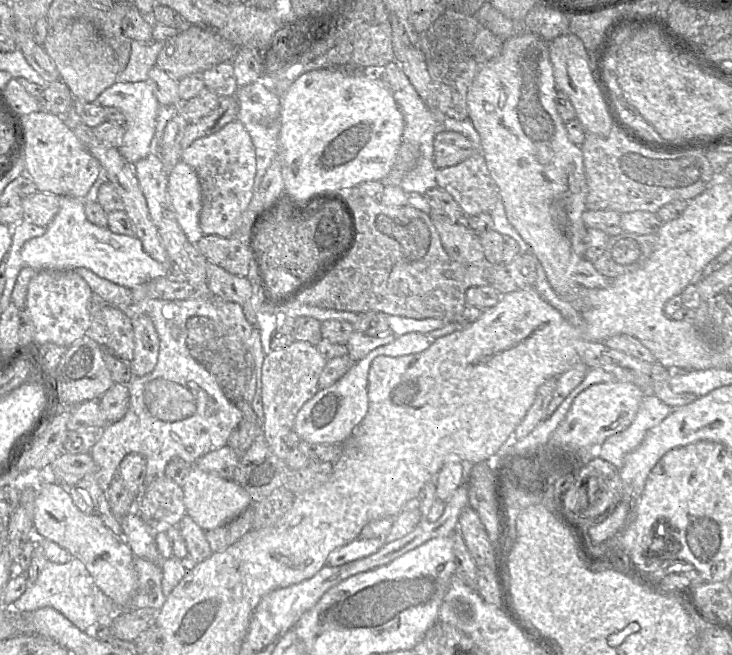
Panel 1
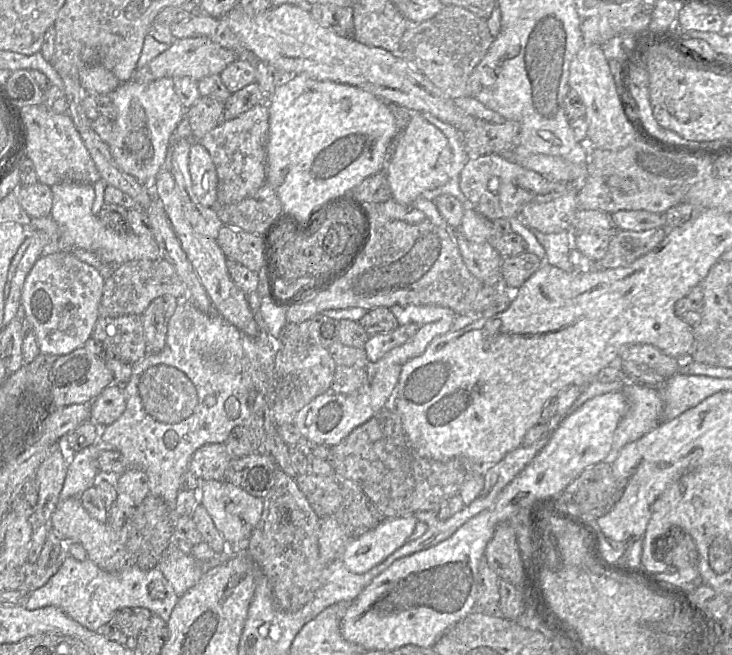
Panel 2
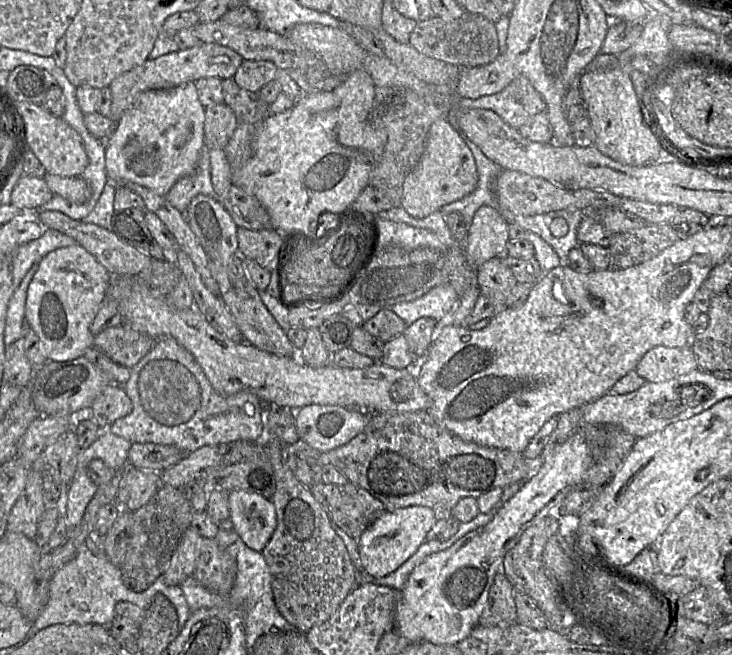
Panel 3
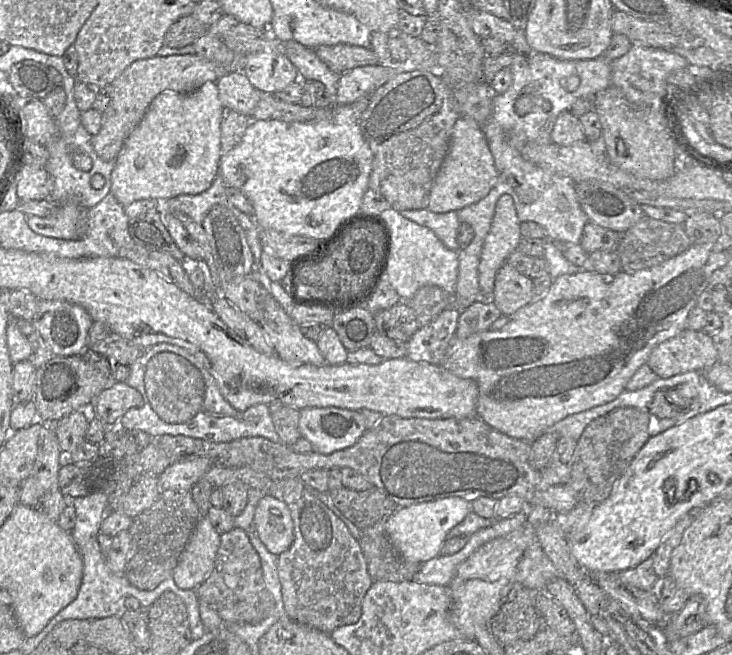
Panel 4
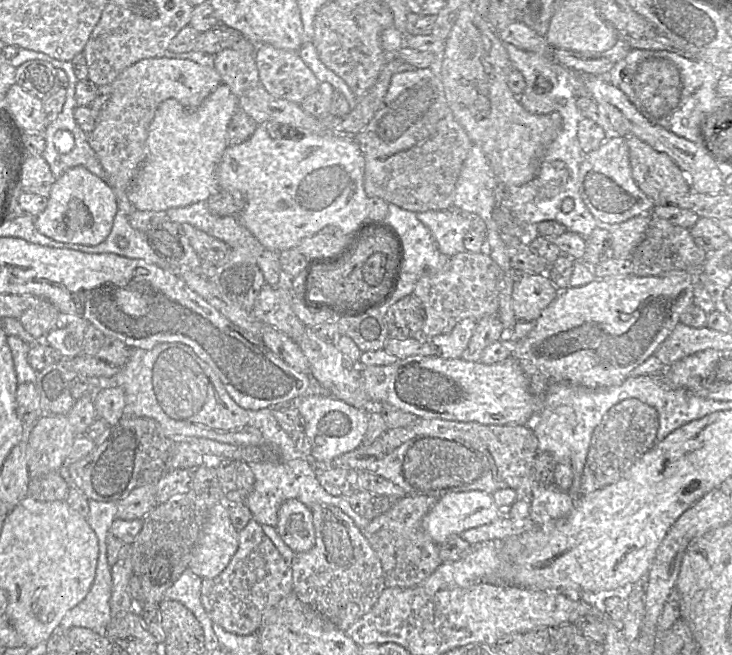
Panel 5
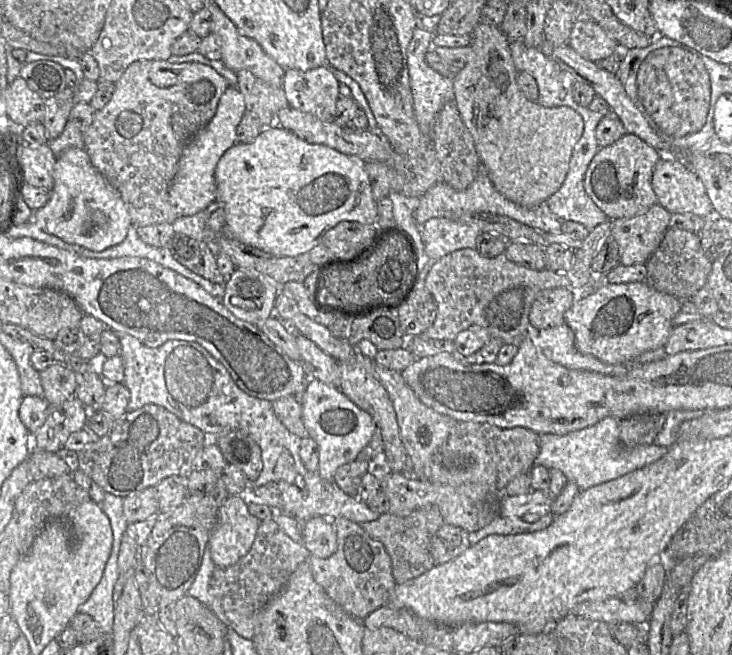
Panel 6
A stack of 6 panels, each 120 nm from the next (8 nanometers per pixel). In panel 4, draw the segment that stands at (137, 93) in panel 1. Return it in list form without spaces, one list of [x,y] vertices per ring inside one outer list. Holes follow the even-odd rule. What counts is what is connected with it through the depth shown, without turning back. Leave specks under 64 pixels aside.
[[[206,82],[189,93],[164,91],[148,107],[143,119],[125,140],[111,172],[111,193],[124,207],[137,200],[164,201],[179,195],[197,195],[210,188],[219,173],[223,107],[216,82]]]

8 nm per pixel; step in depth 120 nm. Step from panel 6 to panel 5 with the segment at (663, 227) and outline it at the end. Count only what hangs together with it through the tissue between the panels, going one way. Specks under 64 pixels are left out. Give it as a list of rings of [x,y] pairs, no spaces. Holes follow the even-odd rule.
[[[642,213],[618,224],[598,223],[612,234],[614,258],[630,258],[633,250],[644,238],[651,220],[650,213]]]

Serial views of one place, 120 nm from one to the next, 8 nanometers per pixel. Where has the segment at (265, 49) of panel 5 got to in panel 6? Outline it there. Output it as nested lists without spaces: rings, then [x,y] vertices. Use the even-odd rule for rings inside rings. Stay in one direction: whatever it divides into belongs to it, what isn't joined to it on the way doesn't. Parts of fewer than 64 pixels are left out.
[[[326,66],[307,71],[285,69],[282,89],[289,106],[334,122],[340,83]]]

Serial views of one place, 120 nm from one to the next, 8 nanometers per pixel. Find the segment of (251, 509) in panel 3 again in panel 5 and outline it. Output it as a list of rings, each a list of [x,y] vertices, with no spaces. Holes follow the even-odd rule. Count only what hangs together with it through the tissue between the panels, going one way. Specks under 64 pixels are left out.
[[[291,499],[281,505],[276,530],[294,553],[309,551],[315,544],[312,512],[300,501]]]

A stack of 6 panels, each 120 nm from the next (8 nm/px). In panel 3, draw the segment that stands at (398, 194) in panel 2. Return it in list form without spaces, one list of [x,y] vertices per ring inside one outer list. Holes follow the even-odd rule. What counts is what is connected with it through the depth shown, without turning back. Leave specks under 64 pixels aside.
[[[443,117],[431,125],[425,151],[403,182],[400,206],[412,216],[424,218],[470,194],[477,188],[478,182],[476,162],[466,138]]]

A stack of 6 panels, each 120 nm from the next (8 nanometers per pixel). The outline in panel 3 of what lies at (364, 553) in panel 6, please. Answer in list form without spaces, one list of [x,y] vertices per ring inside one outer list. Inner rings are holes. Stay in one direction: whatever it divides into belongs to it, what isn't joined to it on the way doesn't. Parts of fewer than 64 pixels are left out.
[[[277,438],[268,444],[268,459],[276,483],[271,501],[276,510],[277,526],[261,553],[271,574],[278,611],[298,631],[306,633],[327,621],[357,586],[357,569],[328,513],[284,463],[281,447],[289,445]]]

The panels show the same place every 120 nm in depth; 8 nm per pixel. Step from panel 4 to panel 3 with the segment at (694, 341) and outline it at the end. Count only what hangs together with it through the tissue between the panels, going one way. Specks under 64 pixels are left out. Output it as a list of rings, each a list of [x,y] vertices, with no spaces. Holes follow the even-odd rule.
[[[690,345],[670,348],[656,346],[647,351],[635,371],[646,382],[660,383],[699,369]]]

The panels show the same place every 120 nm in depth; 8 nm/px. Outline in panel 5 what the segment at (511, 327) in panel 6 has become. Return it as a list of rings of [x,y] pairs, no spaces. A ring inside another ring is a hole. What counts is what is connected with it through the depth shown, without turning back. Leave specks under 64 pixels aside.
[[[465,251],[449,257],[448,262],[445,264],[443,269],[440,270],[439,272],[420,277],[416,282],[415,289],[412,295],[417,297],[423,306],[425,311],[425,321],[420,331],[420,335],[418,337],[413,337],[413,338],[427,339],[430,341],[434,336],[451,331],[457,323],[459,323],[465,318],[480,319],[485,316],[497,316],[497,312],[499,309],[499,283],[500,283],[501,275],[502,275],[502,270],[500,269],[498,264],[490,257],[489,254],[473,253],[473,252]]]

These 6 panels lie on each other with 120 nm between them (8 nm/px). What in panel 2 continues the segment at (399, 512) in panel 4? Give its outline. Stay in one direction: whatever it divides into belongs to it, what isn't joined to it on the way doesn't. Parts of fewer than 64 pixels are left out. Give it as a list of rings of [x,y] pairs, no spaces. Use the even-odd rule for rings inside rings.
[[[414,515],[385,519],[375,528],[349,540],[340,559],[352,572],[364,574],[403,546],[417,522]]]

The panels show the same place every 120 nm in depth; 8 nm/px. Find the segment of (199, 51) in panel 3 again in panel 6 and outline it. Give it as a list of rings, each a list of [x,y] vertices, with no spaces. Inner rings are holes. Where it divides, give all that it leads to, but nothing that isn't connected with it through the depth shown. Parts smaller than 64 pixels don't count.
[[[169,59],[135,61],[115,83],[111,99],[101,110],[96,111],[83,138],[93,166],[119,192],[132,225],[142,227],[164,222],[172,224],[178,218],[169,202],[168,190],[177,172],[182,151],[214,117],[227,87],[227,80],[211,66],[198,62],[175,63]]]

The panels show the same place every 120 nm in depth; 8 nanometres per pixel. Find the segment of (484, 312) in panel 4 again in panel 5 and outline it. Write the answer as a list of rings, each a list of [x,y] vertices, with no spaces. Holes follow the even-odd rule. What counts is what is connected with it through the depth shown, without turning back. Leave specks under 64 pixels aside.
[[[485,316],[478,319],[470,342],[461,358],[466,361],[479,362],[487,346],[502,340],[505,329],[497,316]]]

